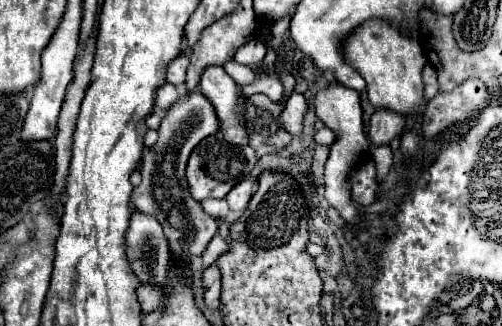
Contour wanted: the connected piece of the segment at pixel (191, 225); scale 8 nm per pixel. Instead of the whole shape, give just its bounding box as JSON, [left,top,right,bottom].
[133,92,219,268]

